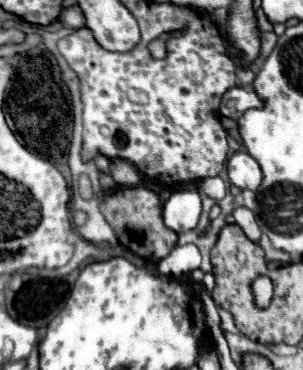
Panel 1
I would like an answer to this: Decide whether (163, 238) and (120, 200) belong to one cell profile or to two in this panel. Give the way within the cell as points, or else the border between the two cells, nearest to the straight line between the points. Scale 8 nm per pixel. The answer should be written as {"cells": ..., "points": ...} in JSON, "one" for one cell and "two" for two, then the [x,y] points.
{"cells":"one","points":[[138,224]]}

